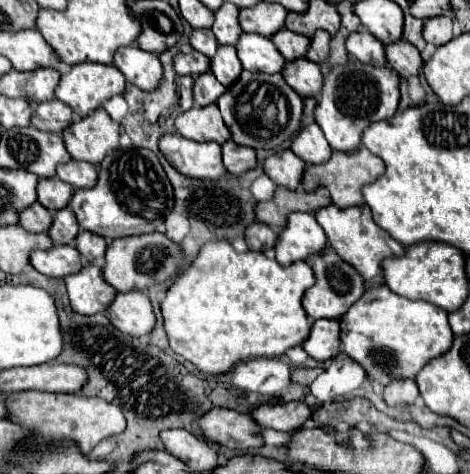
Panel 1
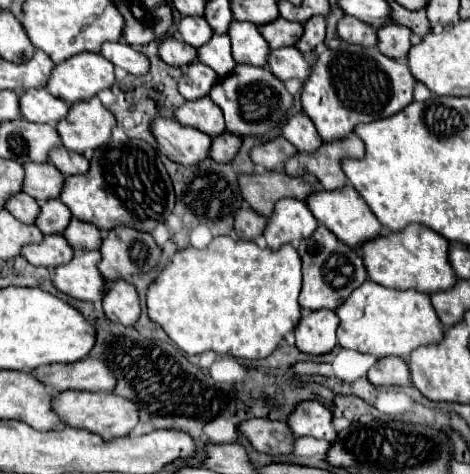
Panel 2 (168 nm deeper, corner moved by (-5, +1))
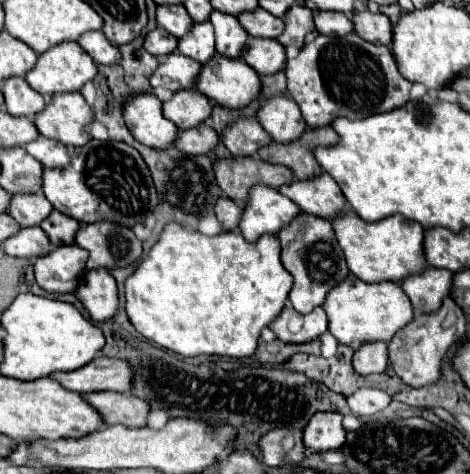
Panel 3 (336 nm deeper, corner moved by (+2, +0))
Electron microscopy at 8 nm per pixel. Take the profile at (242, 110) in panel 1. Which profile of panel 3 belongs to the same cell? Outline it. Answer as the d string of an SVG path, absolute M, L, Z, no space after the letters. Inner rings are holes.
M218 53L210 63L202 65L196 87L226 109L242 109L254 99L262 99L262 81L256 71L242 59L228 59Z

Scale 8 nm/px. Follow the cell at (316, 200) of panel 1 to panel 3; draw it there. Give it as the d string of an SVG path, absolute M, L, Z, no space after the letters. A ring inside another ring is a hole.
M256 157L244 159L218 159L216 165L216 181L222 191L236 203L246 205L248 193L254 185L268 185L272 189L280 189L286 183L294 181L294 173L284 165L272 165Z

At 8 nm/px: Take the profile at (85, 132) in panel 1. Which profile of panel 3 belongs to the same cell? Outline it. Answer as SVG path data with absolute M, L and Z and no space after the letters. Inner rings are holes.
M80 93L52 95L46 109L36 115L34 123L40 135L60 141L66 147L80 147L90 141L86 127L94 121L94 111Z

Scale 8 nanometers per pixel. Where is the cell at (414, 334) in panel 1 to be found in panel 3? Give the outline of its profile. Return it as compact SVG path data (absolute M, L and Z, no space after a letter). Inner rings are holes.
M352 275L328 293L322 307L328 315L328 331L338 339L338 343L354 349L372 341L392 341L394 333L414 319L412 303L398 283L364 283Z

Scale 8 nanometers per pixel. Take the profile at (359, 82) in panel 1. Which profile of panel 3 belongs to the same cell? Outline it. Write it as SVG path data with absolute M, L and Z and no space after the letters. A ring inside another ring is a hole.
M356 33L346 37L326 37L316 35L314 41L308 41L296 59L286 63L286 77L288 77L288 93L298 103L302 117L310 129L318 129L330 125L336 117L346 119L366 119L376 113L386 113L398 109L408 103L410 99L410 81L404 81L396 69L396 59L392 51L384 45L372 45L358 37Z

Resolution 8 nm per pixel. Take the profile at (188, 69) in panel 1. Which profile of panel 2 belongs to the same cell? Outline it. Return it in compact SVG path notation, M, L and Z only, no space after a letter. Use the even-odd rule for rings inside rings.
M163 38L159 42L159 58L177 68L183 68L193 60L197 60L195 48L179 38Z

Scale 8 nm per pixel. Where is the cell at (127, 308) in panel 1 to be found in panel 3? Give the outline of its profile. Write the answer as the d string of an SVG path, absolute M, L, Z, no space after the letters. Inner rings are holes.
M86 269L76 289L76 297L94 321L112 321L120 305L116 279L106 269Z

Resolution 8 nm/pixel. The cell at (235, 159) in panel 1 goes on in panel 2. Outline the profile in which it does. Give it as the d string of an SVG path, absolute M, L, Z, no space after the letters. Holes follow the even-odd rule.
M225 130L219 136L211 138L211 148L209 148L209 158L213 158L215 162L227 162L235 156L235 152L241 146L241 138L231 134L229 130Z

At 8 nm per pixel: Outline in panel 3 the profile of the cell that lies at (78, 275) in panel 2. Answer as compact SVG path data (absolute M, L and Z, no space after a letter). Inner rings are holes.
M62 245L34 263L36 283L48 293L76 293L88 253L78 245Z

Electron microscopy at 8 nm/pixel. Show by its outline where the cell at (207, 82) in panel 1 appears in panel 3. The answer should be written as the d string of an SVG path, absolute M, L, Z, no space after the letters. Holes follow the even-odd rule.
M178 51L170 53L170 57L160 59L160 67L150 77L150 85L164 87L172 93L180 89L194 89L200 67L202 65L198 61L192 61L190 57L184 57Z

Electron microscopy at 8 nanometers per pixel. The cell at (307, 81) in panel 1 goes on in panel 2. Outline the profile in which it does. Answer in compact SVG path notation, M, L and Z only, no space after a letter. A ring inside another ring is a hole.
M295 46L271 50L269 52L269 58L267 58L267 68L279 80L299 78L301 82L305 82L305 78L309 76L309 70L311 70L311 66L305 62L303 54Z

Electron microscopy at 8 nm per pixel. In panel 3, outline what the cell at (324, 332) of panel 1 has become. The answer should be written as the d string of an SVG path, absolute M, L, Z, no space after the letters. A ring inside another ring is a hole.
M286 305L276 321L270 323L270 329L284 343L310 343L328 331L328 319L322 307L302 315L292 305Z

